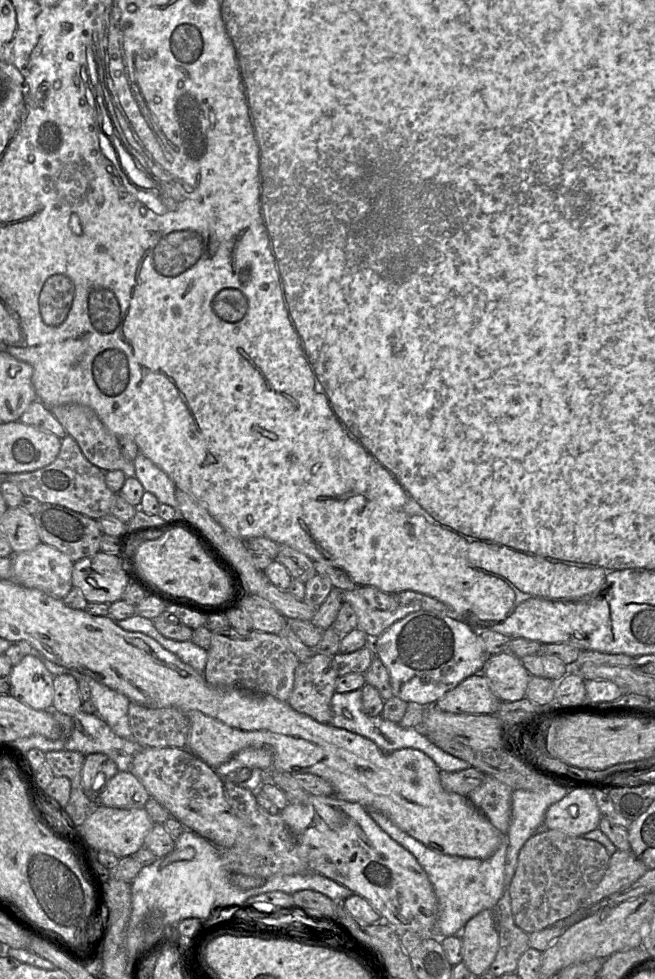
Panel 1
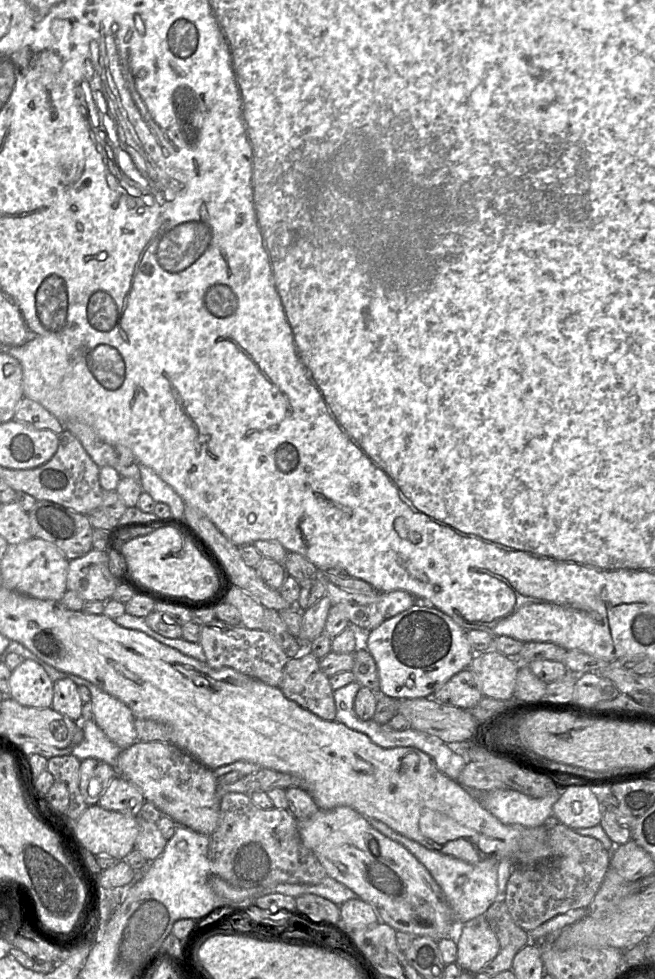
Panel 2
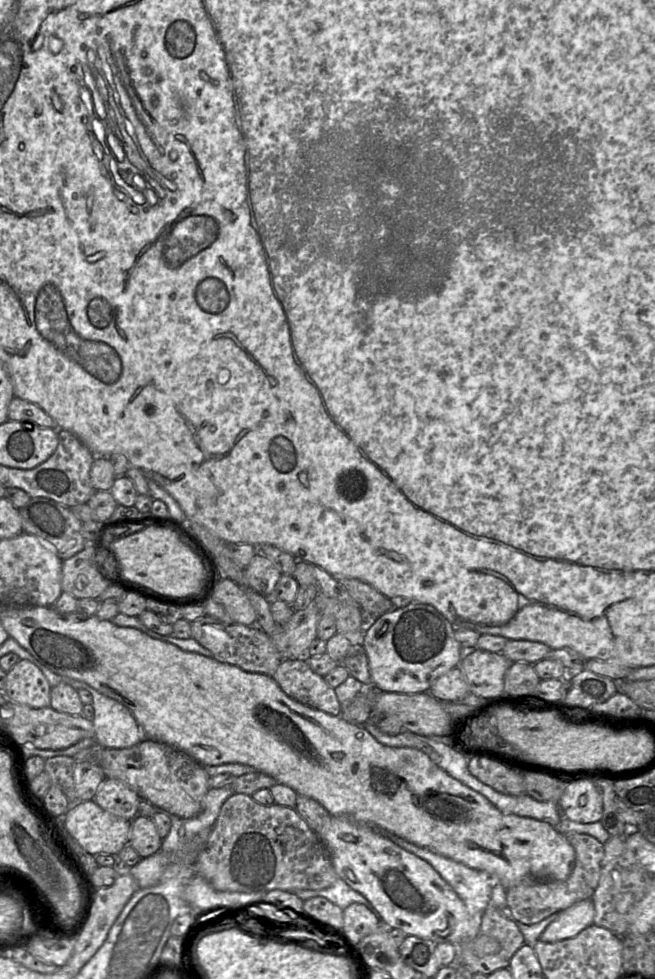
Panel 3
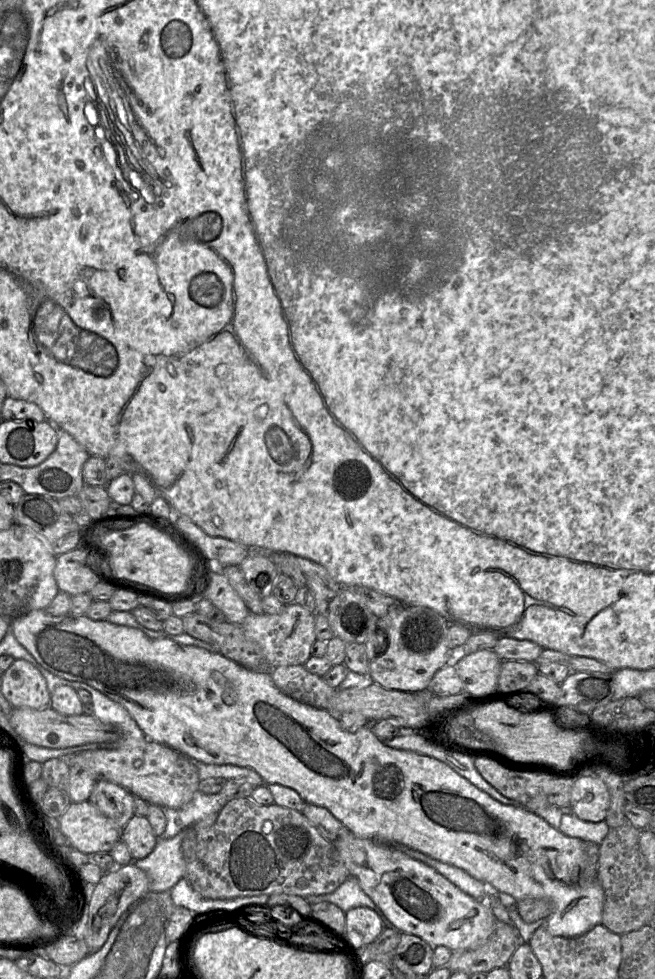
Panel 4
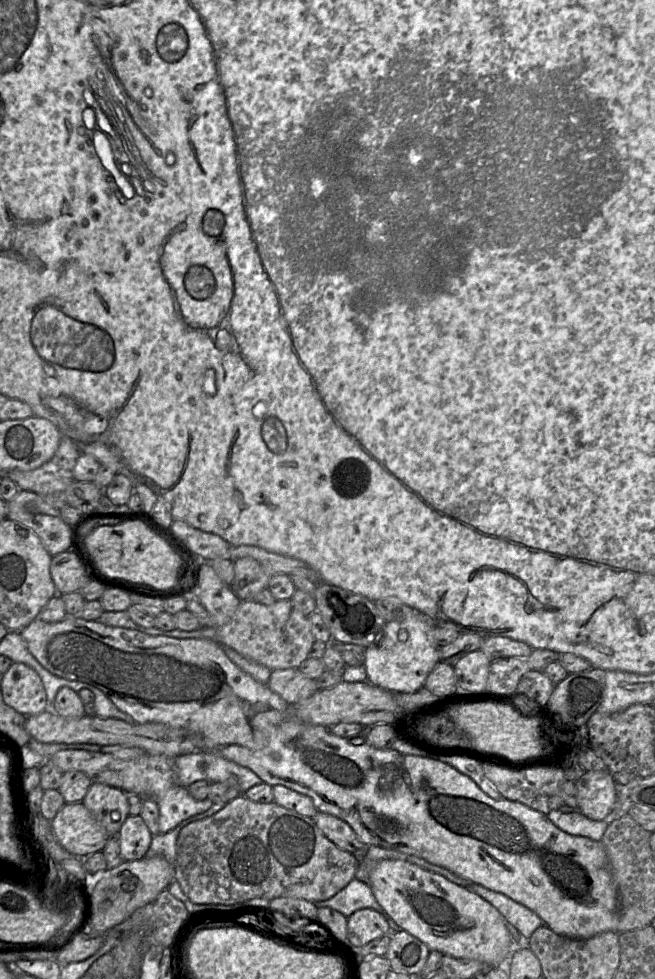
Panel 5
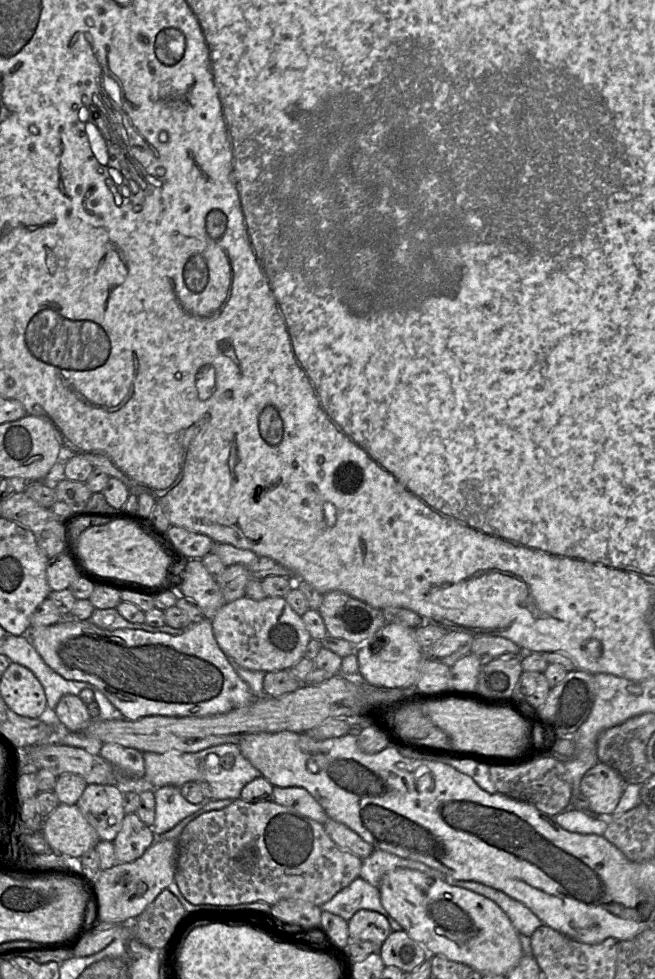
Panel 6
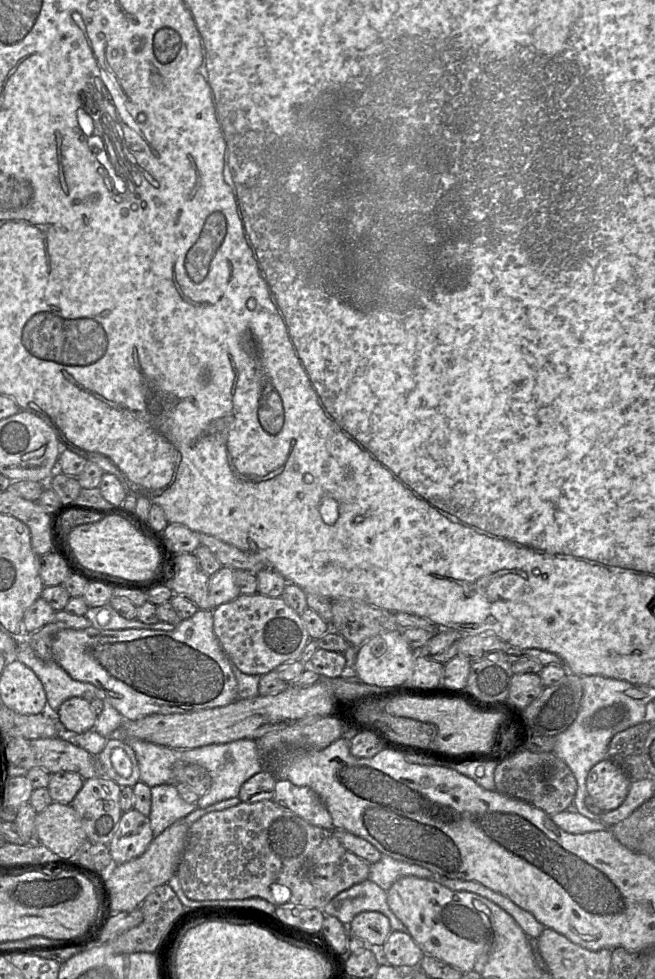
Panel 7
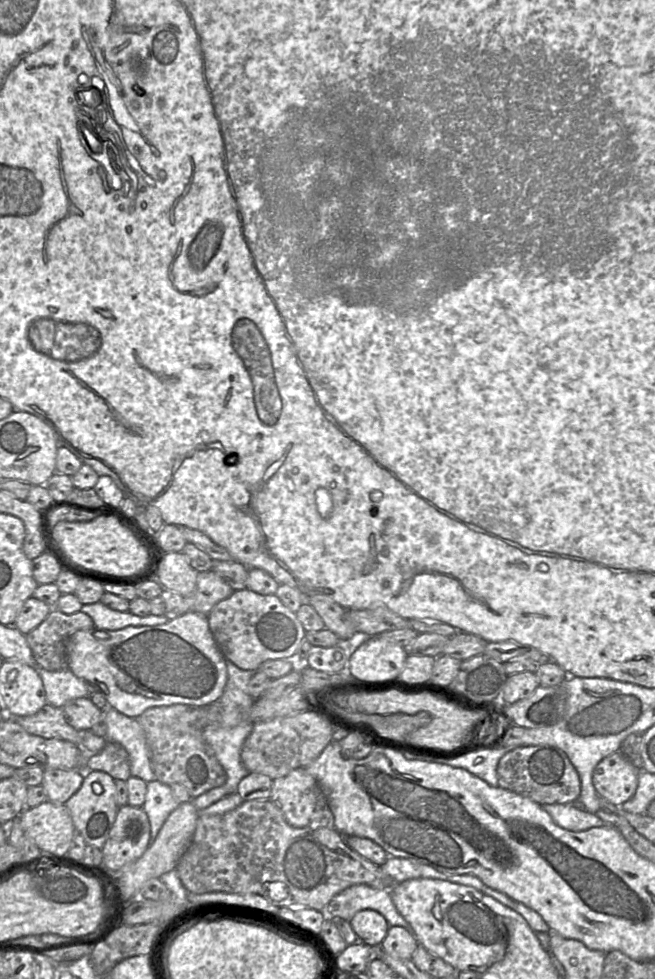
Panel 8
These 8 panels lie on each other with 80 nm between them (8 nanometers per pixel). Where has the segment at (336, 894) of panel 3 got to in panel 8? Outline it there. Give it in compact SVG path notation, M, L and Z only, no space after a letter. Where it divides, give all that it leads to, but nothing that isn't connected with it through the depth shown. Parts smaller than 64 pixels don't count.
M366 884L350 886L335 895L325 907L327 917L340 917L348 922L361 910L372 909L382 914L390 926L405 928L415 937L412 926L396 909L391 891Z

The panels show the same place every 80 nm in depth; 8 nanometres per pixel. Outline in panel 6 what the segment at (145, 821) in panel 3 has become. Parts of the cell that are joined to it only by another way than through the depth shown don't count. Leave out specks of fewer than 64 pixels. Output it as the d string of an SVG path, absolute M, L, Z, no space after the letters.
M136 813L126 814L122 827L113 840L117 863L138 859L155 840L152 827L146 825Z

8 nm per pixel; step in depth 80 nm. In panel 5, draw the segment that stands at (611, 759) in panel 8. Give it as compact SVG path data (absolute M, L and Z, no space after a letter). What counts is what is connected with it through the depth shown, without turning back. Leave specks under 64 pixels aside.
M607 770L587 771L576 781L577 810L591 820L604 820L612 812L618 785Z

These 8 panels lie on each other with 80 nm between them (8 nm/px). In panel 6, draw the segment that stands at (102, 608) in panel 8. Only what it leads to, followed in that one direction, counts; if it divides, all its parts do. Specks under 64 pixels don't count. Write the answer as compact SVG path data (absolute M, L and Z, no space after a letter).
M95 608L90 619L96 626L108 629L140 629L147 632L156 633L163 632L171 635L180 635L185 632L182 628L172 628L168 625L161 627L153 627L144 623L131 623L119 614L116 608L98 609Z

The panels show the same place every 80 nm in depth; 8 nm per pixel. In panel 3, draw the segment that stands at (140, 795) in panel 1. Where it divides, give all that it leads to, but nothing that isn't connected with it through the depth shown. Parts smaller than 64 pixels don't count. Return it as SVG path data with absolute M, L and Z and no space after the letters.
M106 778L100 784L93 800L104 810L126 820L132 820L138 815L141 798L123 781Z

